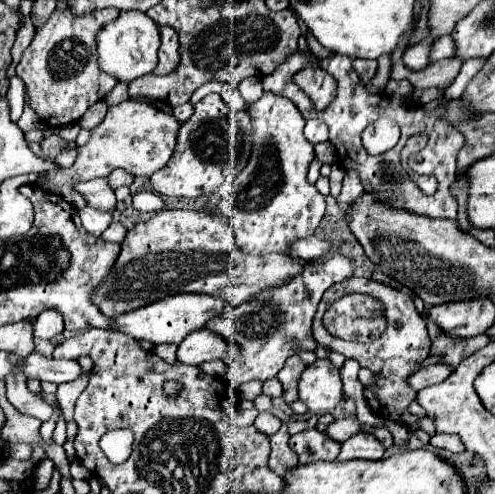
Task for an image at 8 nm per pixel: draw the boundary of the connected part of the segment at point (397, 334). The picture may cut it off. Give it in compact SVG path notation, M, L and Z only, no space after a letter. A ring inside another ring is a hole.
M351 277L347 281L341 281L339 285L333 285L333 287L329 287L329 291L325 291L325 295L323 295L323 299L321 299L319 307L317 307L317 313L313 317L313 337L325 349L337 351L337 353L345 355L347 359L357 359L361 367L367 367L367 369L371 369L375 373L375 377L377 377L375 383L365 387L365 399L367 399L367 403L369 403L369 407L371 407L373 413L377 413L381 417L385 415L391 421L407 425L407 429L411 433L415 433L419 429L419 425L417 425L419 417L409 411L409 405L417 399L417 391L413 387L409 387L407 379L429 357L431 339L427 335L427 323L425 323L423 315L417 313L417 309L413 305L413 297L410 293L391 289L387 285L381 285L381 283L377 283L373 279L365 279L365 277ZM349 293L363 293L363 295L371 295L371 297L375 297L375 299L381 301L381 305L383 305L383 317L387 319L387 329L383 331L383 335L377 341L367 343L367 345L365 343L353 343L353 341L343 341L343 339L331 337L325 331L325 327L321 323L321 317L323 317L325 309L333 301L337 301L337 299L349 295Z

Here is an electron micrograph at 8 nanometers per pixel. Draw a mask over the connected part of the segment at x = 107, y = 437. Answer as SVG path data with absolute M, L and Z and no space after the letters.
M129 429L109 431L101 437L101 449L113 463L123 463L129 459L131 443L133 443L133 433Z

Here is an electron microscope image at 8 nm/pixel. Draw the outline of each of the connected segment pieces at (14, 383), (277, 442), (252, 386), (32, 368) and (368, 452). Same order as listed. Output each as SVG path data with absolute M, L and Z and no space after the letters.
M15 369L15 373L9 373L5 381L7 381L7 399L17 411L37 417L41 421L47 421L51 417L53 407L45 403L41 397L35 397L27 389L27 377L19 369Z
M283 423L281 429L269 437L271 441L271 453L269 453L269 467L275 471L279 477L285 477L287 469L297 465L297 455L289 449L289 431L287 425Z
M249 381L249 383L243 383L243 385L239 387L239 391L241 391L241 395L243 395L245 399L253 401L257 395L261 395L261 387L263 387L261 381Z
M31 353L23 363L25 365L21 365L21 369L27 377L37 377L39 381L53 381L55 385L75 381L83 375L83 369L77 361L47 359L41 353Z
M359 433L351 439L347 439L341 445L341 453L339 453L339 461L349 461L349 459L381 459L385 453L385 447L377 441L375 435L371 433Z

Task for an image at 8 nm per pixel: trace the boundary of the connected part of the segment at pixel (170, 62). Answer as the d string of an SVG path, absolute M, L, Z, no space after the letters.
M159 27L161 29L161 47L159 47L159 63L153 69L155 75L165 75L177 69L179 65L179 41L177 33L173 33L171 27Z

